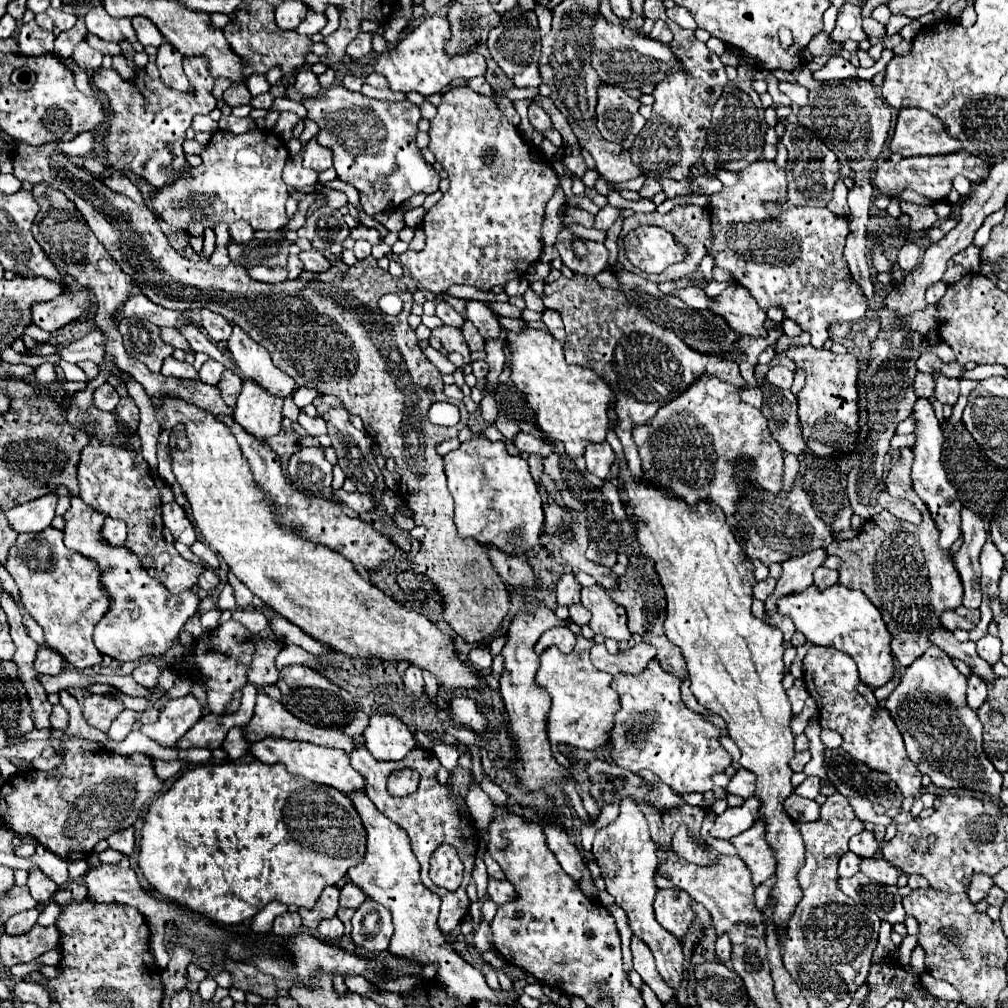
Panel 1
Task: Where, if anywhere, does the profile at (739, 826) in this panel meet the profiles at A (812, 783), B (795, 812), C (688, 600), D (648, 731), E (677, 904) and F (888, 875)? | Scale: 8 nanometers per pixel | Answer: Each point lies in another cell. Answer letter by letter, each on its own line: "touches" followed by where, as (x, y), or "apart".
A: apart
B: apart
C: touches (760, 803)
D: apart
E: apart
F: apart

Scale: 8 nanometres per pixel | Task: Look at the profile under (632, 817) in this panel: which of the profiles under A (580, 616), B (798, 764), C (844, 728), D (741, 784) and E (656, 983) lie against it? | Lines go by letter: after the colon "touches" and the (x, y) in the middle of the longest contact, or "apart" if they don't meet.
A: apart
B: apart
C: apart
D: apart
E: touches (655, 962)

